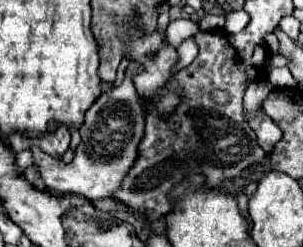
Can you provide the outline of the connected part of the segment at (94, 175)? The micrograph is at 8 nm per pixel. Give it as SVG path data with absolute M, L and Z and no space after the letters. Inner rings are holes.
M125 77L121 85L105 91L87 113L87 123L81 127L81 145L77 147L71 165L51 159L51 155L43 153L39 147L31 147L29 151L33 153L33 165L49 189L57 189L61 193L77 193L87 199L101 199L113 195L119 189L123 175L127 175L131 163L135 163L137 145L139 139L143 139L143 133L143 105L131 79Z

